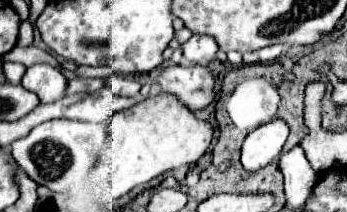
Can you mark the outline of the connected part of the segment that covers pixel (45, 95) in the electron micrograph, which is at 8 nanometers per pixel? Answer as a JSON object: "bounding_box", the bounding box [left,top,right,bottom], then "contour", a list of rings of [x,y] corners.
{"bounding_box":[21,64,67,104],"contour":[[[35,64],[27,68],[21,84],[23,88],[35,92],[43,104],[47,104],[59,100],[65,94],[67,78],[49,64]]]}

